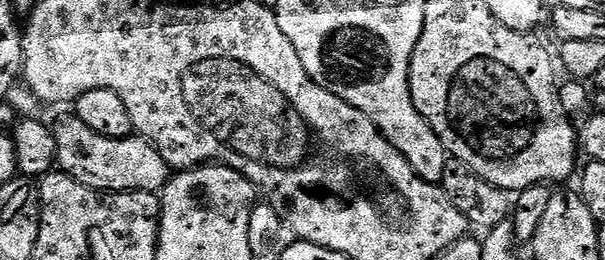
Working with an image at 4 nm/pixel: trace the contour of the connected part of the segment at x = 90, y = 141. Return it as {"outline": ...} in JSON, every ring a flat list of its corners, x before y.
{"outline":[[67,114,59,125,54,125,53,131,57,142,55,159,58,167,77,182,95,188,99,192,154,192,159,194,166,188,168,180,173,175,173,169,164,162,159,151,138,134,132,134,123,140,105,138,97,134,97,130,89,130,89,126,85,126,85,122,78,120,74,114]]}

